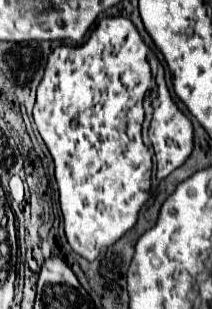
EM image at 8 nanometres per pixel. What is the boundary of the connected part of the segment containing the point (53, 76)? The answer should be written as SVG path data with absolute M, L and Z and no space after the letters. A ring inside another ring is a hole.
M123 16L101 18L89 40L81 46L57 46L45 66L43 80L37 88L37 102L33 118L37 130L47 144L55 162L55 180L59 186L59 204L63 212L65 236L69 246L87 260L95 260L99 250L117 242L137 222L139 208L149 200L153 164L149 150L141 140L143 124L143 98L155 86L157 98L153 100L153 118L149 126L149 140L153 154L157 152L157 178L165 178L179 168L193 152L193 126L191 120L177 108L169 96L169 88L163 78L163 68L155 62L155 74L151 70L153 52L139 36L131 20Z

